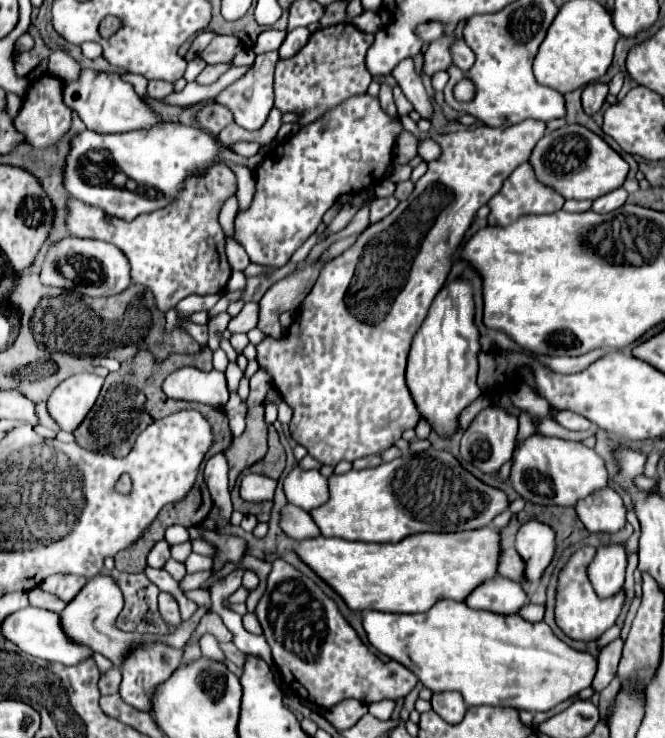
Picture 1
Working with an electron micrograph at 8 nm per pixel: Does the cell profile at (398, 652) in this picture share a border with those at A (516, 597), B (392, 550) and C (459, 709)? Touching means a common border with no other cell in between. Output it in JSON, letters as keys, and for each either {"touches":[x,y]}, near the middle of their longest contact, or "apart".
{"A":{"touches":[488,610]},"B":{"touches":[417,612]},"C":{"touches":[455,691]}}

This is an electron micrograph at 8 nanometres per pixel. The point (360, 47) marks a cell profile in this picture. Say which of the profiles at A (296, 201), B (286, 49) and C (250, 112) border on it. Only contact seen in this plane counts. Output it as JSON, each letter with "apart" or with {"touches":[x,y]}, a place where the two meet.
{"A":{"touches":[334,107]},"B":{"touches":[299,50]},"C":{"touches":[273,82]}}

